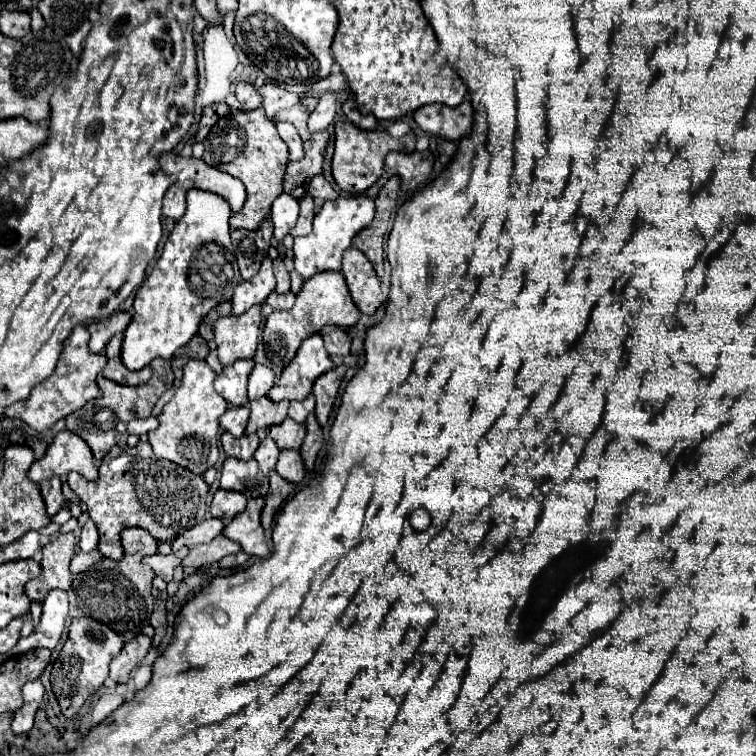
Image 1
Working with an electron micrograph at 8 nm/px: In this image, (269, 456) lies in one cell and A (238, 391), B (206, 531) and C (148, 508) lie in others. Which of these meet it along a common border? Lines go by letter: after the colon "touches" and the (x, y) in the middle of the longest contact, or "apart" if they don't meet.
A: apart
B: apart
C: apart

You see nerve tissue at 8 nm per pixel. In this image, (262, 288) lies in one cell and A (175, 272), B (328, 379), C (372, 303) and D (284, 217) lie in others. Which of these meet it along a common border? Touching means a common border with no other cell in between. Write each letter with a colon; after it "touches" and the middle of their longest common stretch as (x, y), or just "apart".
A: touches (235, 288)
B: apart
C: apart
D: apart

